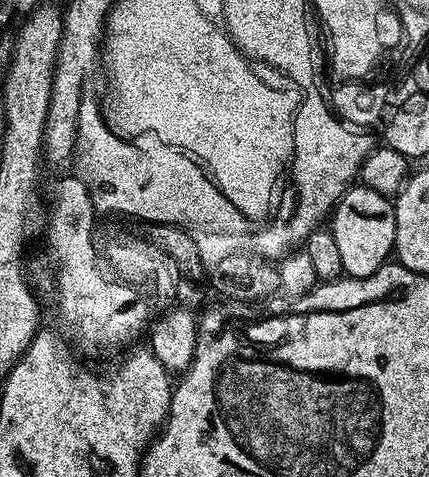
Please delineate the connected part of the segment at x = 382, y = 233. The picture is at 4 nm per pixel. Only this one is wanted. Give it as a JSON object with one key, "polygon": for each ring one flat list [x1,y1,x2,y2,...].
{"polygon":[[350,186,332,211,332,231,336,238,336,247,340,250,340,262,342,271,347,277,371,276,380,270,382,265,391,259,396,238,396,218,394,217,394,205,391,197,384,194,376,194,376,190,361,186]]}

